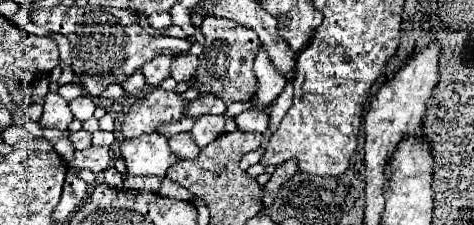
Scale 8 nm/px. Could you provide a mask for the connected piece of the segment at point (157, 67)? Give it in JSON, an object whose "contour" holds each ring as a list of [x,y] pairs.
{"contour":[[[156,56],[154,60],[150,60],[146,64],[146,68],[142,68],[142,74],[146,78],[146,84],[150,86],[158,86],[164,78],[170,76],[170,64],[172,64],[172,56]]]}

